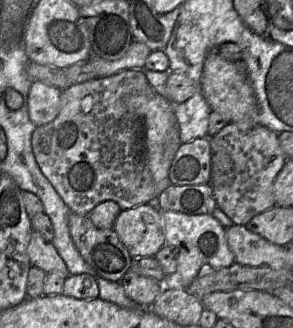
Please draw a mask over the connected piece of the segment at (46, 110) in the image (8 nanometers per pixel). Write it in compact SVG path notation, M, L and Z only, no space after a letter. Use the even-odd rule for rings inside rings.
M33 81L28 95L28 113L34 125L48 124L58 116L61 91L41 81Z

